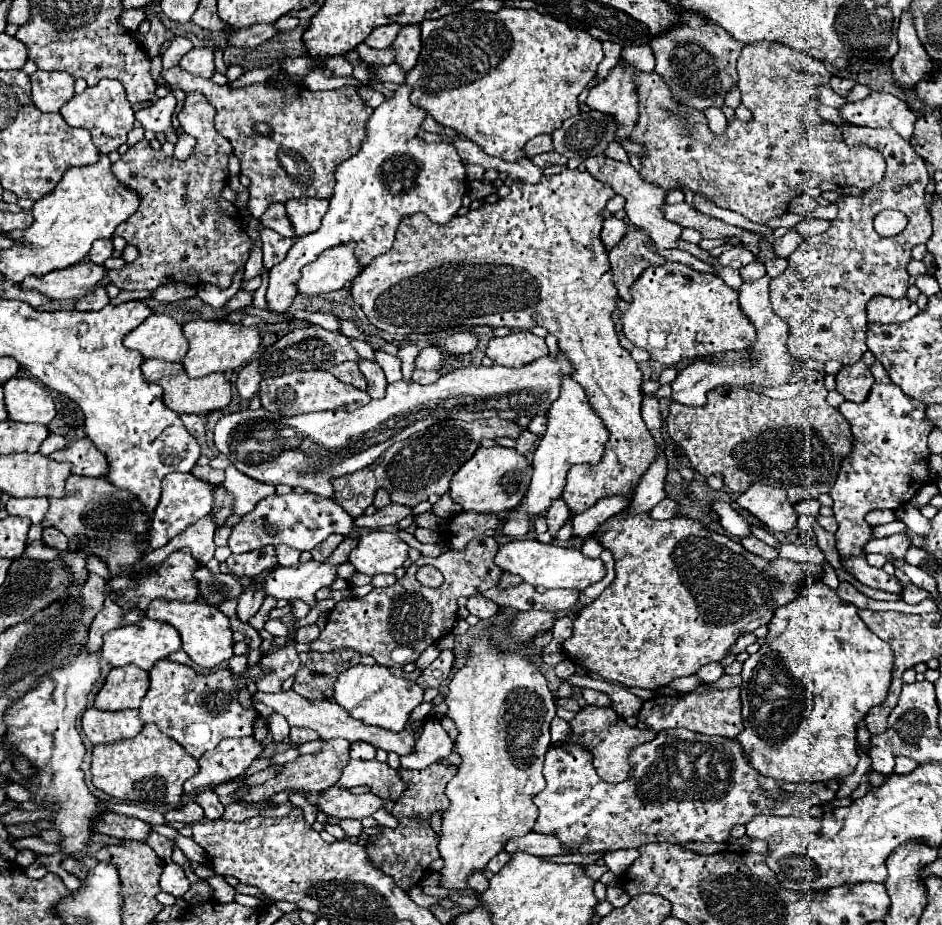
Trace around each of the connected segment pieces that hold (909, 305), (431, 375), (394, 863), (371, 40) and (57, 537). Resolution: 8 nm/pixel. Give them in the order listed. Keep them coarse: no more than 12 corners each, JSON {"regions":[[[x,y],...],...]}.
{"regions":[[[875,296],[867,322],[899,324],[919,312],[915,302]],[[413,372],[413,382],[433,384],[441,378],[437,372]],[[453,764],[397,768],[397,828],[377,826],[367,856],[409,892],[439,858],[445,814]],[[397,24],[379,26],[365,38],[371,48],[389,48],[397,36]],[[43,528],[47,546],[61,552],[69,544],[67,536],[55,528]]]}

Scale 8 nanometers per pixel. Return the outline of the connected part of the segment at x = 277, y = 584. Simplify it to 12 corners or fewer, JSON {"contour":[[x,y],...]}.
{"contour":[[345,538],[325,562],[277,566],[261,580],[265,596],[303,600],[331,586],[357,540]]}

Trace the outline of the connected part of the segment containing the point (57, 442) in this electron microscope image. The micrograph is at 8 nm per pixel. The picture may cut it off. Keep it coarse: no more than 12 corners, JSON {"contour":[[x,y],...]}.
{"contour":[[49,432],[39,452],[49,456],[55,450],[65,448],[67,440]]}

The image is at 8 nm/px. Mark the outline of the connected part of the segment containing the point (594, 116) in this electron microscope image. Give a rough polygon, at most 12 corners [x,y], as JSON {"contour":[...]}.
{"contour":[[597,110],[565,120],[553,148],[565,158],[599,156],[615,142],[613,116]]}

